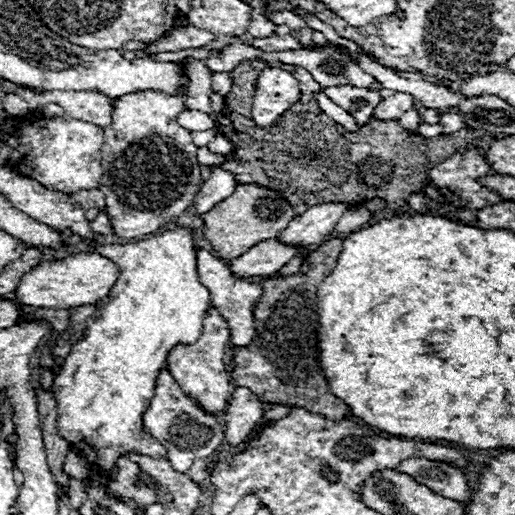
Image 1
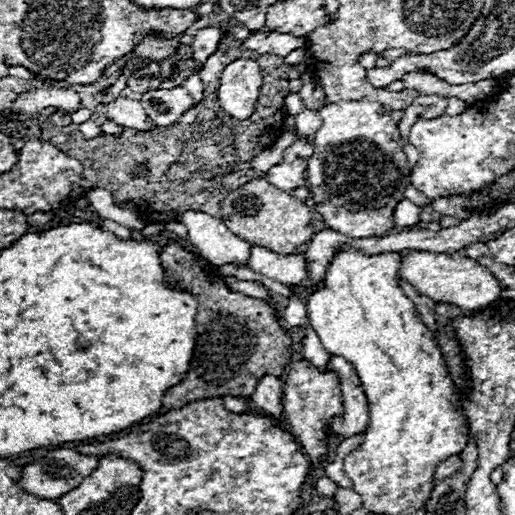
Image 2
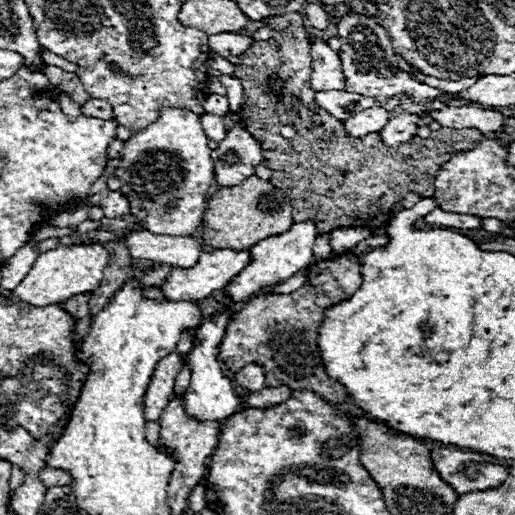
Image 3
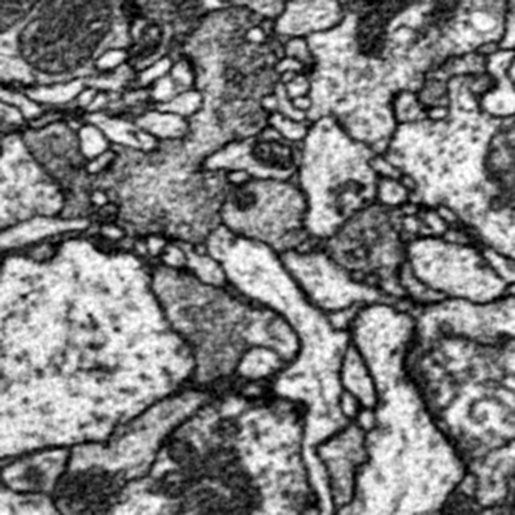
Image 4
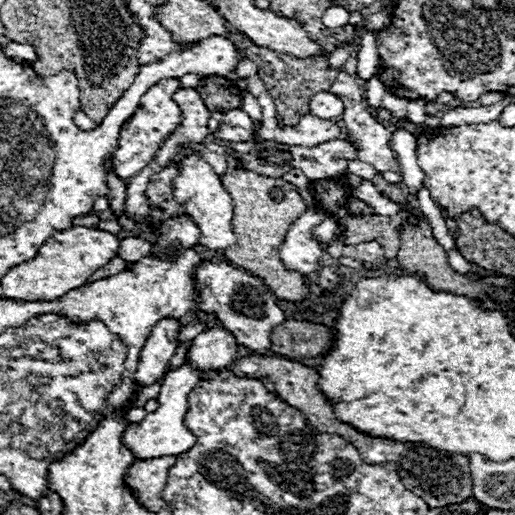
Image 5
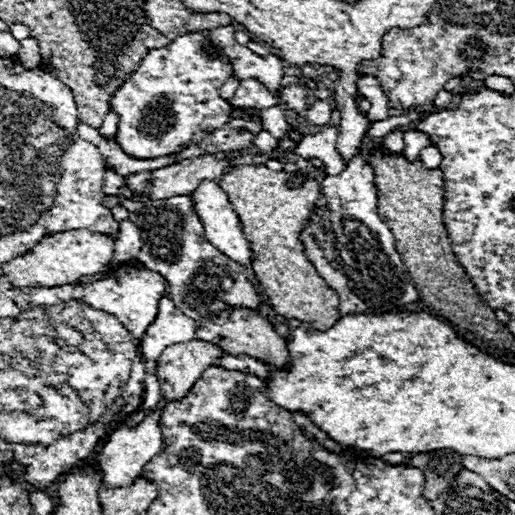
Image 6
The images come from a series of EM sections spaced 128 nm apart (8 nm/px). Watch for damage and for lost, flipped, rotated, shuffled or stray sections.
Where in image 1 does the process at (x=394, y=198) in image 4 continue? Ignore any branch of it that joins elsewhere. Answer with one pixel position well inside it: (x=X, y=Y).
(x=101, y=225)

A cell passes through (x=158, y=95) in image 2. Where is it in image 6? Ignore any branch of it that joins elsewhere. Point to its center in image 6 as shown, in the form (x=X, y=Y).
(x=319, y=114)

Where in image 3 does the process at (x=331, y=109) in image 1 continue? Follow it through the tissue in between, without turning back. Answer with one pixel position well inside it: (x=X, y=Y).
(x=327, y=71)

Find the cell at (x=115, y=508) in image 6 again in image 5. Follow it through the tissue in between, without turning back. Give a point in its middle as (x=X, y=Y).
(x=147, y=478)

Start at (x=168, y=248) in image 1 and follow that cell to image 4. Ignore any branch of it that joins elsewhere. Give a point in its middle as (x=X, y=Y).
(x=409, y=469)

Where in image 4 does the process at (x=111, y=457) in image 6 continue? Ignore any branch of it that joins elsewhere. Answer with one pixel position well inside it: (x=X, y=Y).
(x=313, y=381)

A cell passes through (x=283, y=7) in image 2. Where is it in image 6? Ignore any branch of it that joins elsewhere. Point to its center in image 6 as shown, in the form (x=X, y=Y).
(x=171, y=17)

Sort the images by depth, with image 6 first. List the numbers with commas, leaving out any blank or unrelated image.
6, 5, 4, 3, 2, 1

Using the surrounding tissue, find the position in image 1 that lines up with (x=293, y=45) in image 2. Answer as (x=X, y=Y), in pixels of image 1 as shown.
(x=221, y=45)

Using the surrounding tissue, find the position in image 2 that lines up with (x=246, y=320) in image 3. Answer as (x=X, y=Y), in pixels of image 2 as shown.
(x=268, y=320)

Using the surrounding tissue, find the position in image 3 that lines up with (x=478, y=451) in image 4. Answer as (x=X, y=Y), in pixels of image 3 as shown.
(x=36, y=451)

